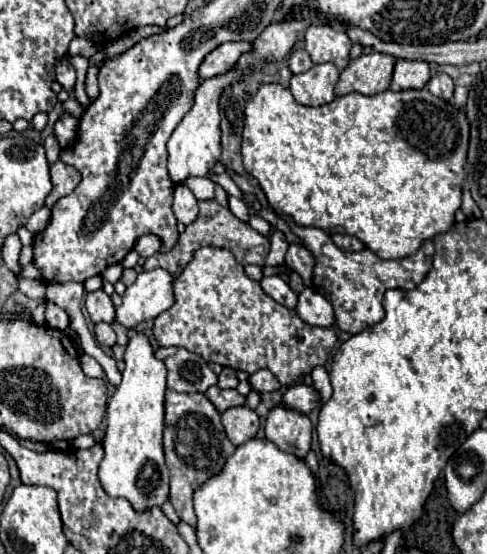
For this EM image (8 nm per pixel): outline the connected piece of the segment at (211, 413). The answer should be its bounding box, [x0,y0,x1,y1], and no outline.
[163,391,235,527]

